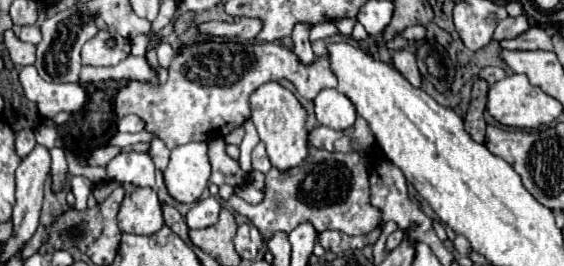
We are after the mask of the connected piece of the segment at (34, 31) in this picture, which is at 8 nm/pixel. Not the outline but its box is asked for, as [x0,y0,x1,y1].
[18,25,42,45]

